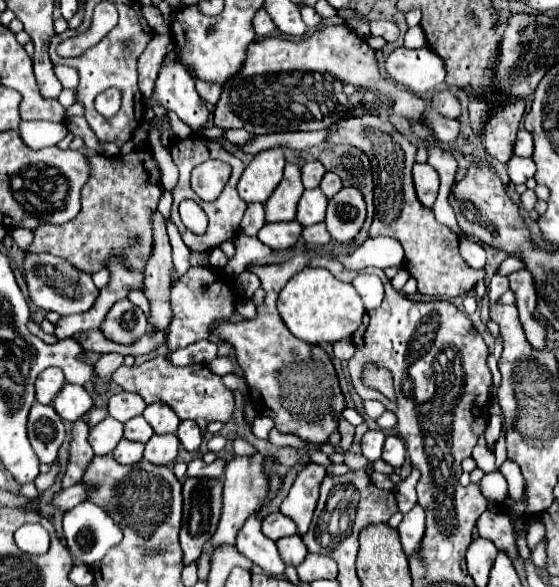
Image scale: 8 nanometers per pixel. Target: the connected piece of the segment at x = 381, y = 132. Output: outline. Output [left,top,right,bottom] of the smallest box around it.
[327,115,485,299]

